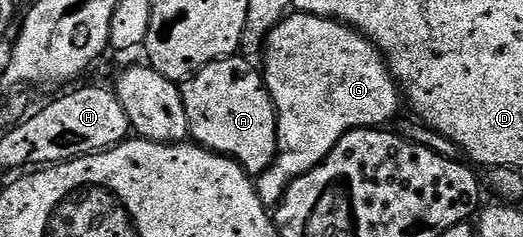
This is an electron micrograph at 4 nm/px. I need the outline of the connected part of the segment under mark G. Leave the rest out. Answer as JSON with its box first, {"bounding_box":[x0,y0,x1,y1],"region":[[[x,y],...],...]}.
{"bounding_box":[255,18,403,210],"region":[[[286,18],[269,31],[264,49],[263,75],[268,90],[277,108],[277,157],[272,166],[256,177],[255,183],[261,203],[273,210],[285,197],[289,183],[298,180],[315,166],[319,166],[331,154],[331,150],[347,133],[356,128],[381,128],[393,120],[403,108],[403,93],[385,58],[377,45],[357,29],[339,20],[320,18]]]}

